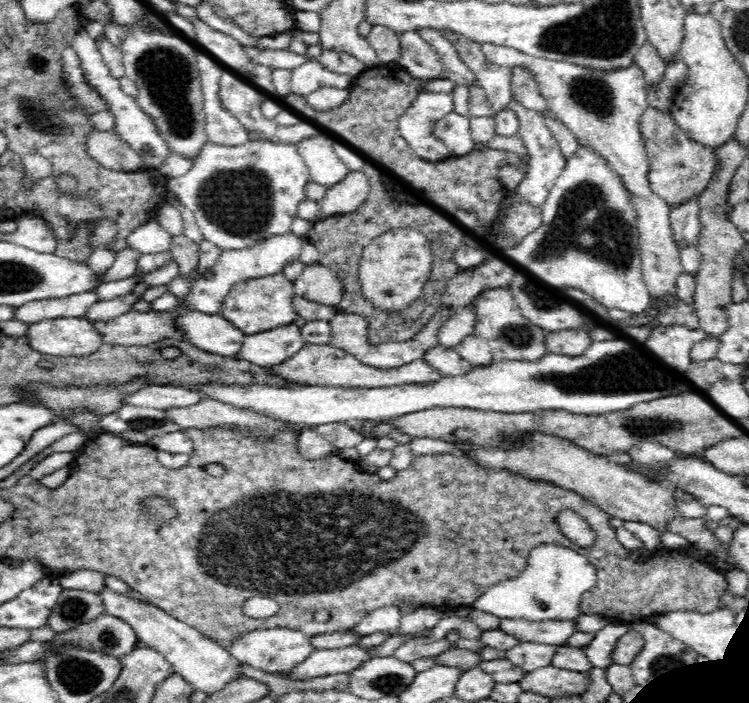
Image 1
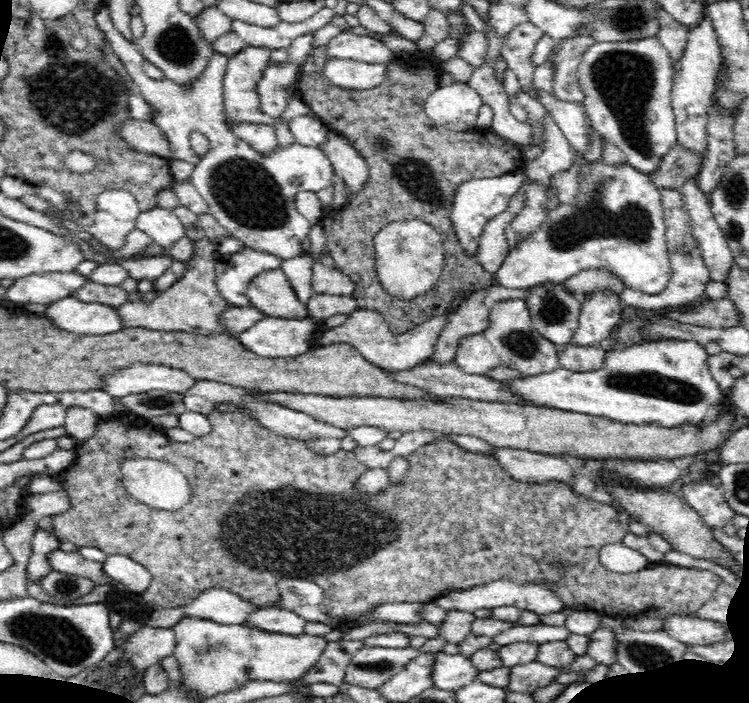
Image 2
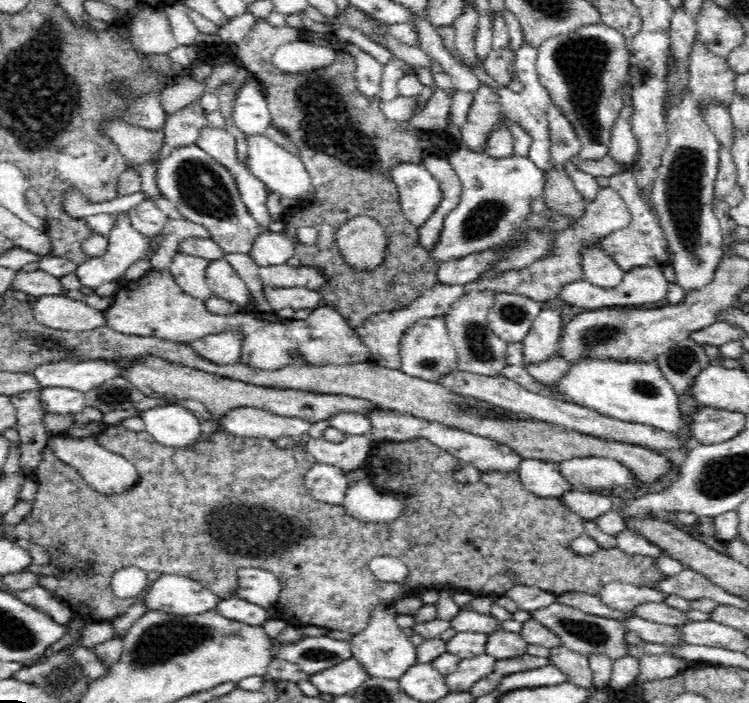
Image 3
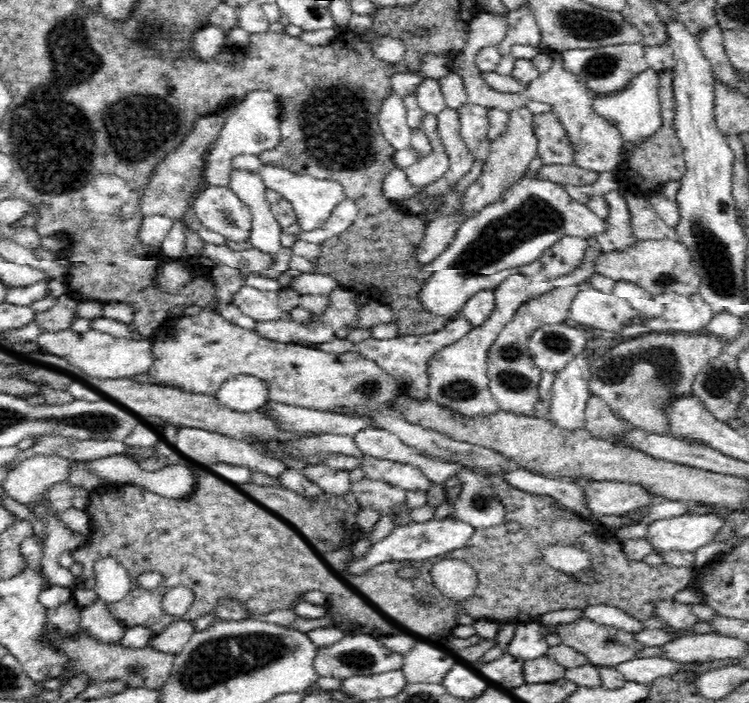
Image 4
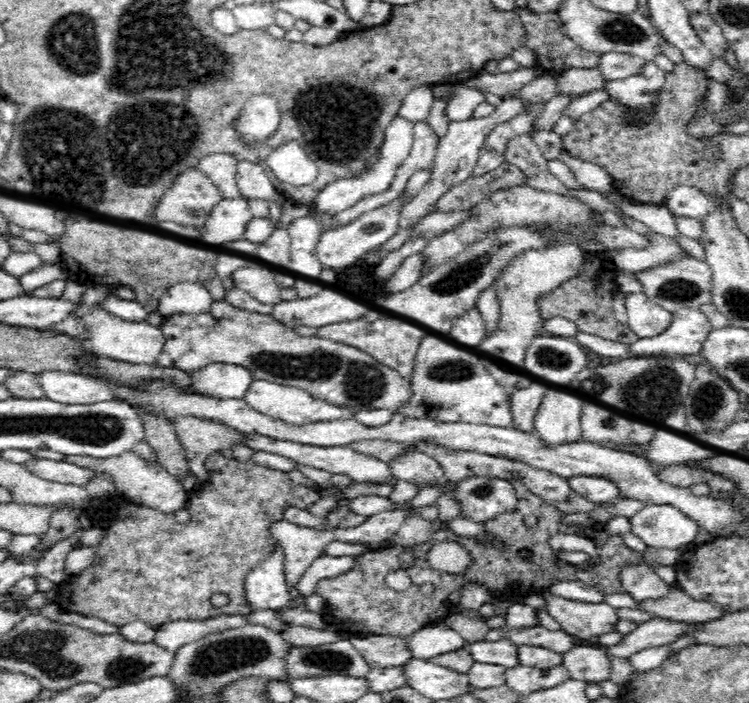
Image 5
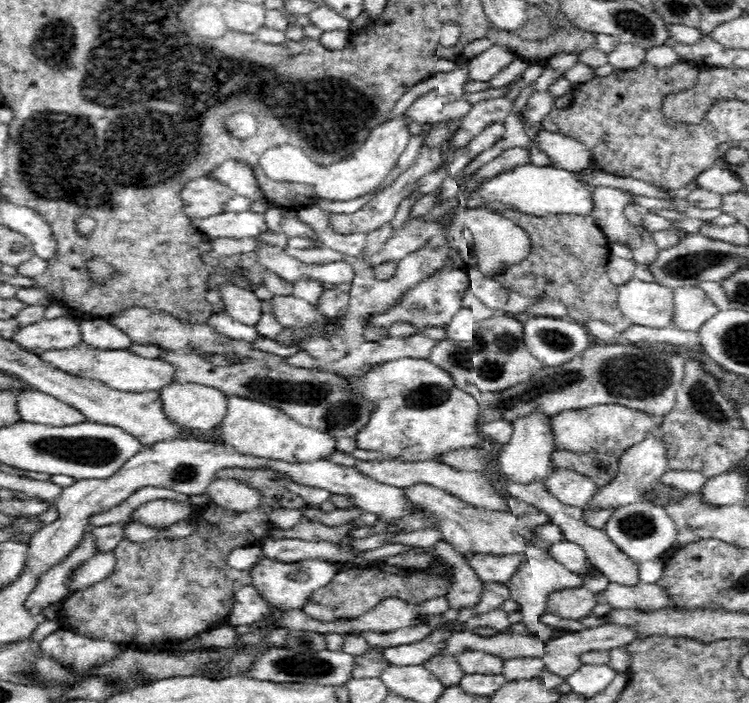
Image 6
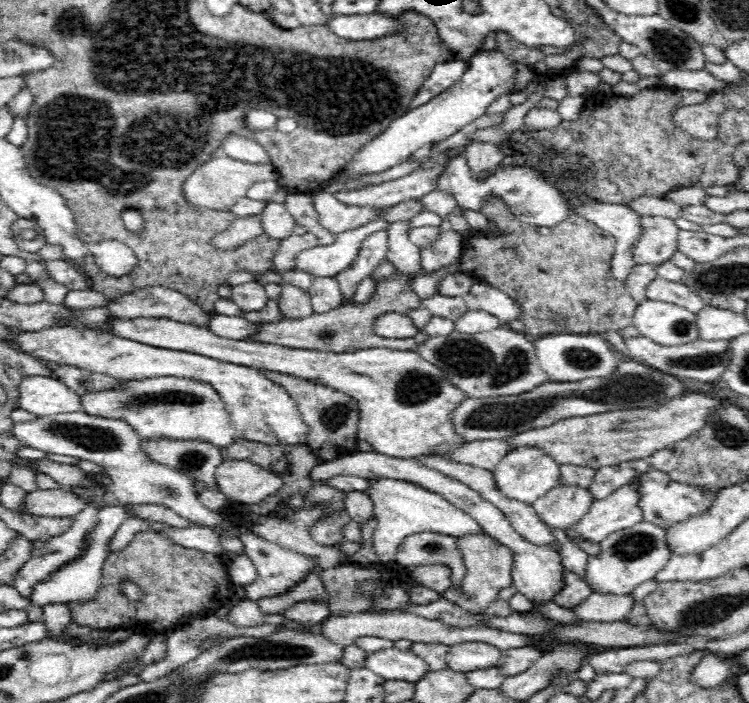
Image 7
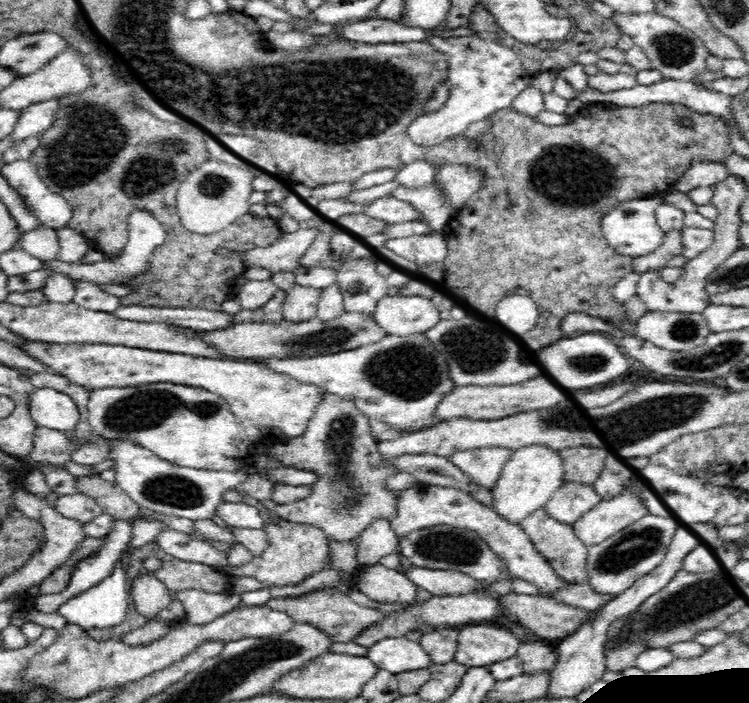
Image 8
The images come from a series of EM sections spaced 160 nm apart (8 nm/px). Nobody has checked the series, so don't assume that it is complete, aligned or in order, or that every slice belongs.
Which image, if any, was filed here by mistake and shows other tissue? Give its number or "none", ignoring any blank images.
none

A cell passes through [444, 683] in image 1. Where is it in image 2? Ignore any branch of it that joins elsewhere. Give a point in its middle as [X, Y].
[414, 679]

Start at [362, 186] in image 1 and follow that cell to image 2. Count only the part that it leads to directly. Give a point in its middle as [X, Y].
[349, 165]

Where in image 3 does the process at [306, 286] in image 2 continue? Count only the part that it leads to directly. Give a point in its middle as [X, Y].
[243, 264]

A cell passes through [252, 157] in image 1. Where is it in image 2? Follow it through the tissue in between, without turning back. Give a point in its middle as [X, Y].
[254, 196]

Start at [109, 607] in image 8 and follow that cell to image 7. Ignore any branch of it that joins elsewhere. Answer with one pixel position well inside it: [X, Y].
[78, 582]

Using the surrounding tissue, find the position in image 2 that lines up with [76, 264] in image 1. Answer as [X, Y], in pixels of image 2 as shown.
[87, 246]

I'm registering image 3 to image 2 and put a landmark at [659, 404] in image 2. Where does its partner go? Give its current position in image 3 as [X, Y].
[614, 394]

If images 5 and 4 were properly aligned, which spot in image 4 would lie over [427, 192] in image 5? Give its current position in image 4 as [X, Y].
[421, 185]

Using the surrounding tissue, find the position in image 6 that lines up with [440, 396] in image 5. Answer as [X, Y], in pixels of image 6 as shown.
[429, 417]

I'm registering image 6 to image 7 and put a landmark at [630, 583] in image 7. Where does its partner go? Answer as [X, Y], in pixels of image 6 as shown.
[624, 571]

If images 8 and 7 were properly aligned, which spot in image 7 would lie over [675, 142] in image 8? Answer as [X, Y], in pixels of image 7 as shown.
[681, 145]

